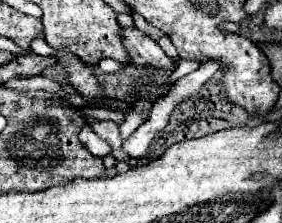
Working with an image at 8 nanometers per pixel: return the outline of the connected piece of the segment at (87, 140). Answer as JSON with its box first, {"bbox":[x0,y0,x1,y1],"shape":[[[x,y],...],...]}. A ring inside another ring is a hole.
{"bbox":[80,125,112,157],"shape":[[[88,125],[80,131],[80,141],[88,147],[88,151],[92,153],[92,155],[98,155],[98,157],[106,157],[106,155],[110,155],[112,153],[112,149],[110,149],[110,145],[104,141],[104,139],[100,139]]]}

